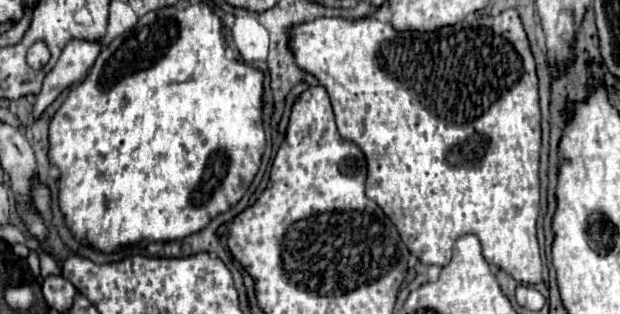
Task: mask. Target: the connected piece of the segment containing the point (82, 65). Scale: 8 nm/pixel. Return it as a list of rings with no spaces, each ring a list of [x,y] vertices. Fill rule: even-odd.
[[[71,40],[63,54],[59,56],[53,70],[45,76],[43,88],[37,96],[37,102],[33,106],[33,118],[37,120],[41,112],[71,84],[85,80],[89,68],[93,66],[95,58],[99,56],[101,46],[99,42],[87,42],[87,40]]]

